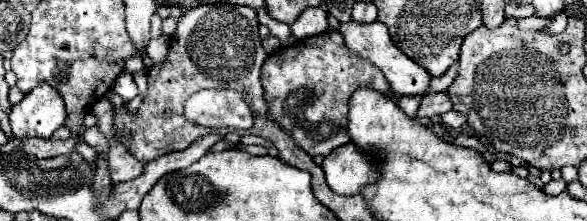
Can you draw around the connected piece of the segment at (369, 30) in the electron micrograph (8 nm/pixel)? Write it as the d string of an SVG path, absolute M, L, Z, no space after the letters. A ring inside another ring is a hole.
M347 22L347 24L341 24L339 32L343 34L347 48L351 48L359 56L363 56L365 60L373 62L377 68L381 68L381 72L385 74L385 78L391 84L391 90L395 94L399 94L399 96L405 96L405 94L423 96L429 90L429 84L431 84L433 76L429 76L429 72L425 72L425 68L421 68L417 62L409 60L409 56L399 52L399 48L389 38L389 32L387 32L385 24L381 24L381 22L373 22L373 24Z

